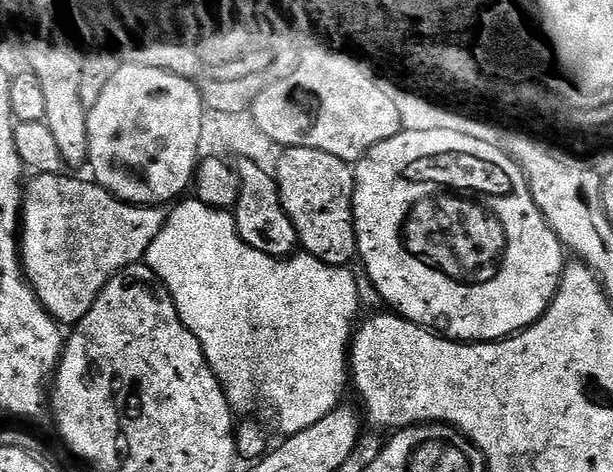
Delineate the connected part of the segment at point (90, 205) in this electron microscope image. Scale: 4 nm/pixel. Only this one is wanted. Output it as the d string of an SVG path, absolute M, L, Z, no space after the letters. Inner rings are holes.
M76 174L33 175L27 181L20 209L24 279L61 326L74 326L86 318L101 290L116 276L127 273L131 264L147 257L150 242L158 238L168 221L167 207L126 204L88 180L79 180Z

